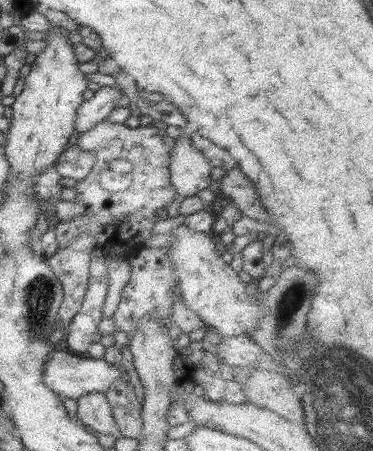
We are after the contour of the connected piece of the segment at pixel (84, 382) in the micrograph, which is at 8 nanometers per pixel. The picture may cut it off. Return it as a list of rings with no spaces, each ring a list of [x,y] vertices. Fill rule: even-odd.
[[[51,351],[47,353],[47,361],[43,366],[42,382],[49,391],[56,393],[62,399],[78,399],[91,392],[105,393],[109,387],[126,382],[127,378],[124,378],[120,371],[122,370],[104,360],[83,359],[65,351]]]

